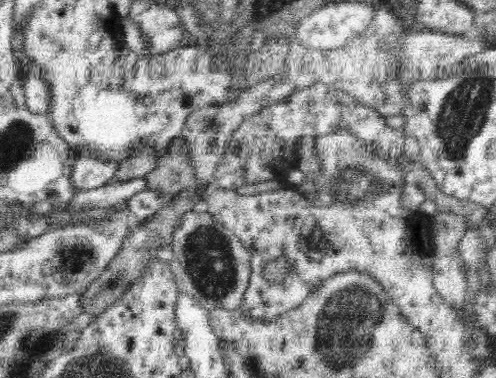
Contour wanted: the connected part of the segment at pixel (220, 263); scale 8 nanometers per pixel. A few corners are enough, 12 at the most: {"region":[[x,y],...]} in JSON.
{"region":[[204,208],[170,245],[181,293],[239,310],[251,254]]}

